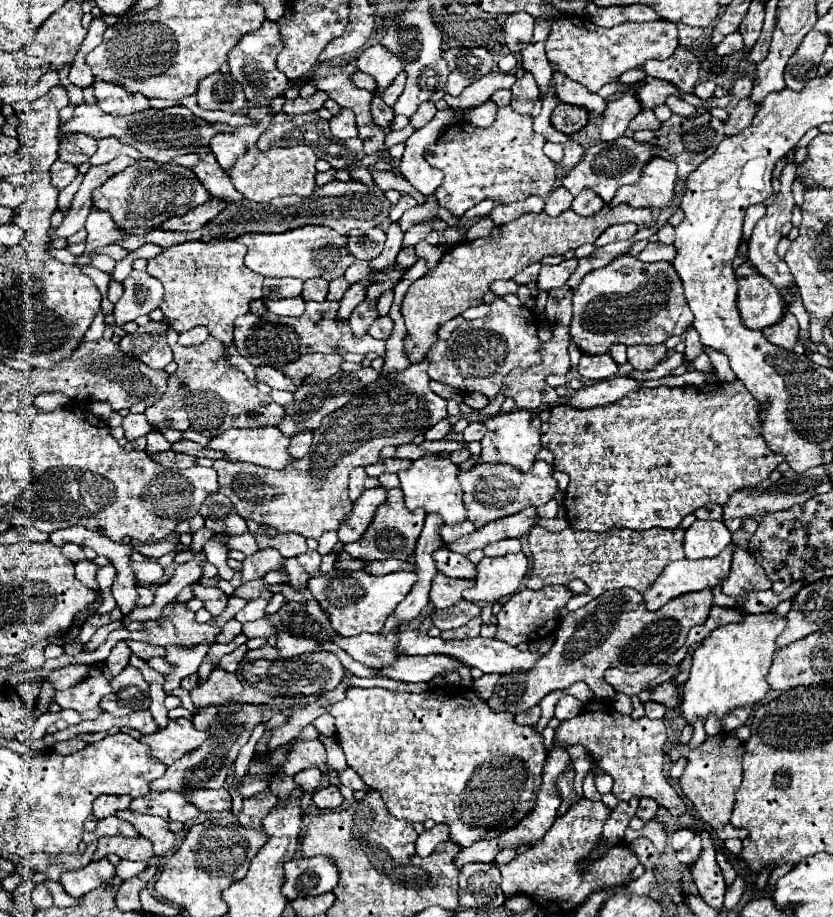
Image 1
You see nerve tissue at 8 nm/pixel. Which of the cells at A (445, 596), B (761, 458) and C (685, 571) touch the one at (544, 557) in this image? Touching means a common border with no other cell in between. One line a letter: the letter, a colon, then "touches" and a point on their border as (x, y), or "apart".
A: apart
B: touches (622, 528)
C: touches (660, 572)

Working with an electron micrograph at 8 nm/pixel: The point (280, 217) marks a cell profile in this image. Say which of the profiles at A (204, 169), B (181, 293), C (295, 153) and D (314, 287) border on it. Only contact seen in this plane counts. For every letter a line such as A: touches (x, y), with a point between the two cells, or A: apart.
A: touches (235, 203)
B: touches (222, 236)
C: touches (281, 196)
D: apart

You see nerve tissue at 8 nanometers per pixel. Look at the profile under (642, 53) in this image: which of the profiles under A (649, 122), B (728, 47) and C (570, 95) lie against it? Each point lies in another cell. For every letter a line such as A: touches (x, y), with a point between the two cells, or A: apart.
A: apart
B: apart
C: touches (574, 80)

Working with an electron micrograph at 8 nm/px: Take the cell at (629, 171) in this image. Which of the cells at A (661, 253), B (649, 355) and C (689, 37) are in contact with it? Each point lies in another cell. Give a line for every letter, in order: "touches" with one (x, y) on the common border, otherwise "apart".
A: apart
B: apart
C: apart

